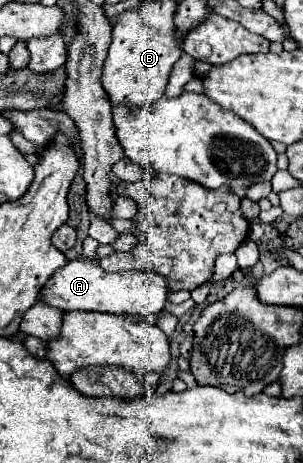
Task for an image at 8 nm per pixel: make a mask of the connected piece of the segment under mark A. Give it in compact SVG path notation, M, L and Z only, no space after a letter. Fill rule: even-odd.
M71 260L67 266L59 268L43 288L45 304L61 308L65 312L97 310L113 314L143 314L143 316L159 314L169 300L169 292L171 292L169 282L161 274L137 272L137 270L125 270L123 274L105 272L101 266L83 260Z

